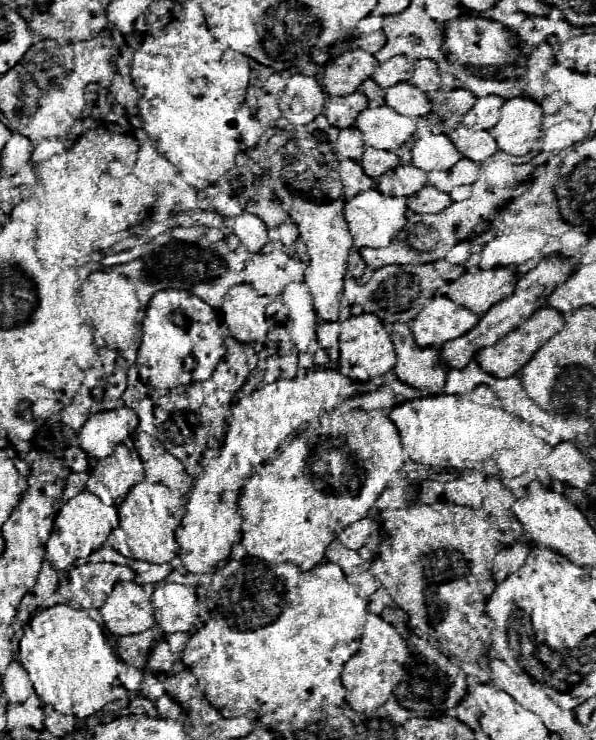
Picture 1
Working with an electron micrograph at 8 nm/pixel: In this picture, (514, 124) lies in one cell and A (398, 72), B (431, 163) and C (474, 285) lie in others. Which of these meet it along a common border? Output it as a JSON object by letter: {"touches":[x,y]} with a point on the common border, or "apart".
{"A":"apart","B":"apart","C":"apart"}

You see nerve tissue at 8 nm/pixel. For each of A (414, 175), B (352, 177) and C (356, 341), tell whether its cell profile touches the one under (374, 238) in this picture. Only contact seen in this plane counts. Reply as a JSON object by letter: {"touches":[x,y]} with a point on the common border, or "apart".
{"A":{"touches":[388,195]},"B":{"touches":[359,191]},"C":"apart"}

